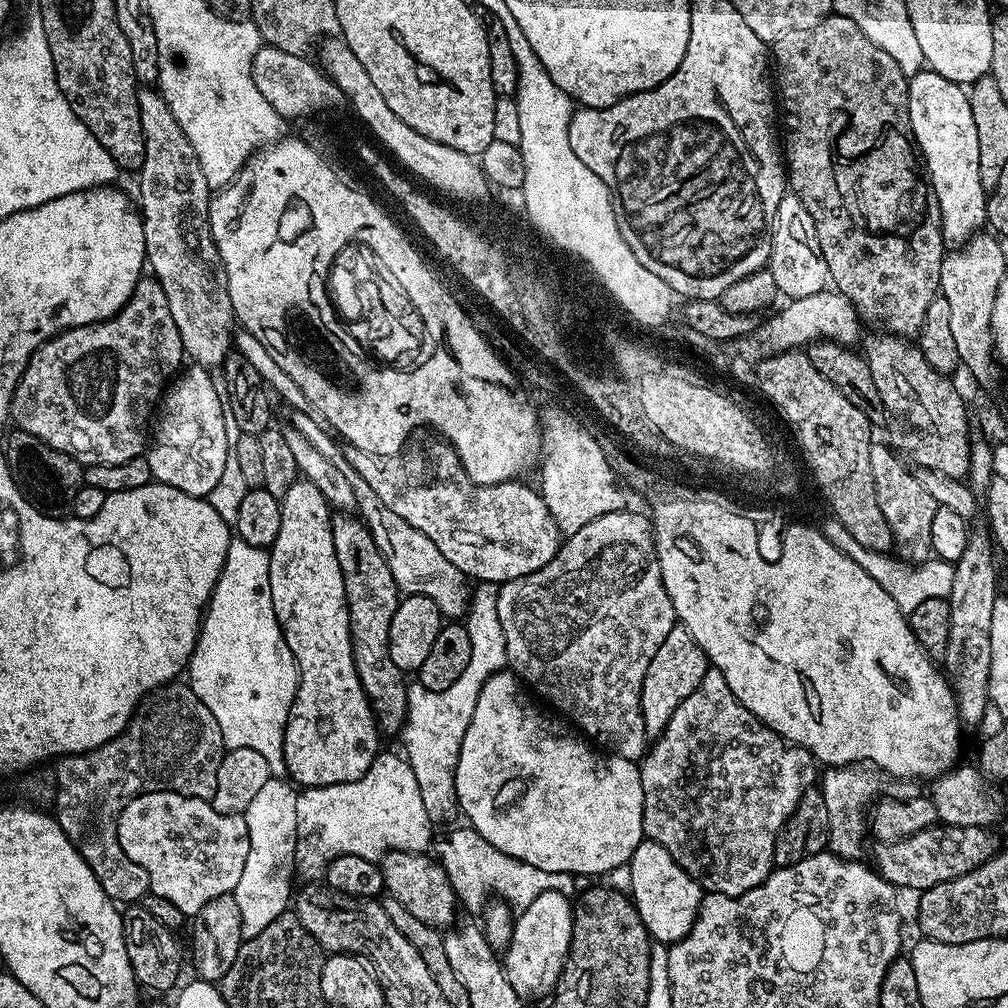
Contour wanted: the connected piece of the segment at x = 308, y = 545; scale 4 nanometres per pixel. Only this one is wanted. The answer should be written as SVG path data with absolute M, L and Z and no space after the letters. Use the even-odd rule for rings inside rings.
M303 478L297 479L296 483L290 486L290 490L286 490L280 502L280 513L282 526L278 526L278 538L274 538L268 554L270 598L274 602L278 626L286 638L286 646L290 646L294 654L300 673L300 684L296 687L296 697L290 706L284 731L287 775L304 788L354 782L362 778L376 760L382 748L382 733L376 716L372 713L372 704L368 701L358 678L358 670L354 666L346 590L342 582L342 570L338 566L338 554L334 554L333 513L322 490L318 490L314 482Z

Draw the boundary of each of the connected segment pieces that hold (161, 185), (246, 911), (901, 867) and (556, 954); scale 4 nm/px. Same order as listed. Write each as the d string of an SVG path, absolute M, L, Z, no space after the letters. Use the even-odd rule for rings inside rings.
M152 86L141 87L136 97L144 139L144 161L138 173L138 211L144 221L146 264L150 272L152 268L151 275L160 283L162 290L166 290L166 302L170 302L170 314L174 318L174 326L178 326L185 353L191 359L193 356L197 365L216 370L223 365L229 352L233 351L234 317L226 286L226 274L208 221L210 189L206 174L202 174L202 166L194 154L194 146L190 146L190 138L182 134L182 126L178 126L178 118L170 110L167 99Z
M270 778L242 815L250 834L250 854L246 854L246 867L234 895L238 914L242 914L242 937L247 938L257 936L274 918L289 911L294 896L292 876L296 872L297 789L287 779Z
M945 824L933 826L912 834L910 838L896 840L892 844L877 843L875 871L881 878L890 882L893 888L913 888L916 894L923 893L925 888L933 888L935 884L950 882L989 860L1001 851L1002 844L995 836L995 831L974 826L954 826Z
M560 892L538 894L530 906L519 909L512 925L512 937L502 952L504 973L517 996L544 996L555 989L572 941L573 901Z

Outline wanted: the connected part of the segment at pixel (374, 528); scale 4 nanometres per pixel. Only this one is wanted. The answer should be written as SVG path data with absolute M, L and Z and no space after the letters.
M297 415L295 419L294 426L299 432L319 452L326 454L326 458L330 458L330 462L334 462L334 466L338 466L338 470L342 470L342 474L346 474L346 479L350 481L350 490L354 490L359 519L363 520L365 526L370 530L378 550L382 550L382 554L390 566L390 574L394 574L394 582L401 593L430 598L438 606L441 617L463 617L468 611L470 599L469 577L465 576L462 570L458 570L458 566L454 566L454 562L447 560L442 554L442 550L438 550L438 546L434 546L434 542L430 542L430 538L426 538L426 534L422 534L422 530L414 530L414 526L410 526L410 522L398 518L398 514L394 514L394 510L386 508L385 503L378 498L377 494L374 494L369 483L362 478L362 475L355 472L353 466L350 466L344 457L343 449L336 446L335 442L331 440L333 437L319 423L315 424L317 421L313 417Z

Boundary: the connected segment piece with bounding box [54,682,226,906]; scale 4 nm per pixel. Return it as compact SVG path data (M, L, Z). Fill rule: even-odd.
M173 682L154 689L141 700L136 715L122 730L122 734L100 748L61 756L55 761L58 778L58 794L54 805L56 821L60 823L66 838L70 838L70 842L80 851L90 870L94 870L94 878L98 878L102 890L106 890L110 899L124 906L132 906L150 892L150 878L146 870L131 860L118 842L116 827L122 810L134 798L147 792L177 792L183 796L211 801L218 786L218 766L225 751L218 718L206 710L206 702L202 702L202 698L198 698L198 694L194 694L187 683Z

